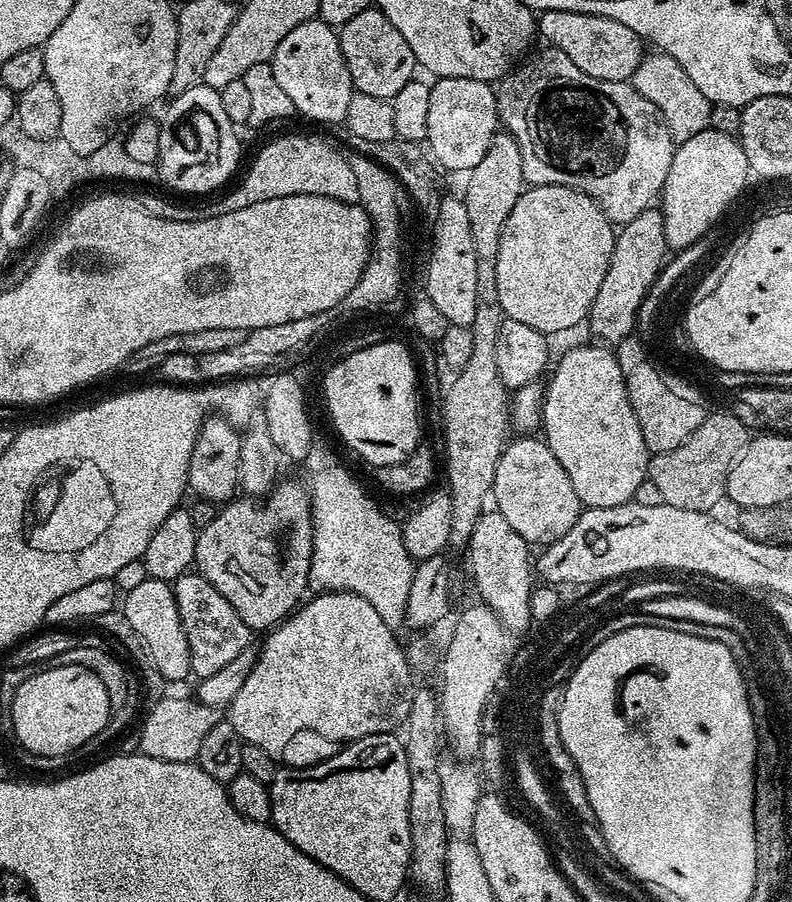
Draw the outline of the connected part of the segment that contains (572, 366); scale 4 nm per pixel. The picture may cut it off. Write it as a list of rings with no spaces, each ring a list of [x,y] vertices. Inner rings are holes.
[[[591,343],[570,349],[557,362],[556,369],[555,364],[551,369],[552,377],[544,388],[542,432],[545,432],[543,435],[554,458],[558,458],[558,462],[562,462],[562,470],[570,474],[574,494],[578,494],[584,508],[622,506],[633,499],[636,489],[647,477],[650,453],[642,438],[638,418],[634,418],[634,410],[630,406],[625,369],[620,369],[611,347]]]

